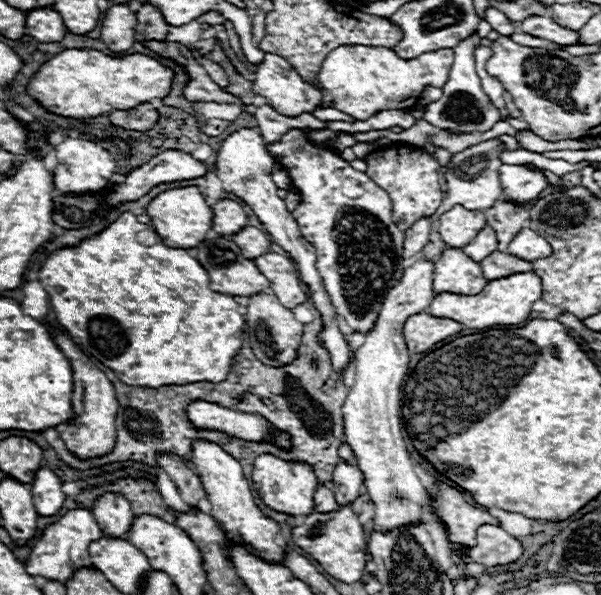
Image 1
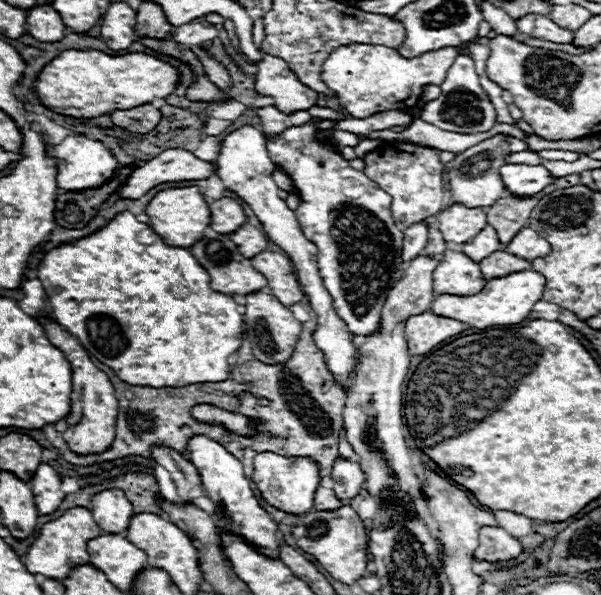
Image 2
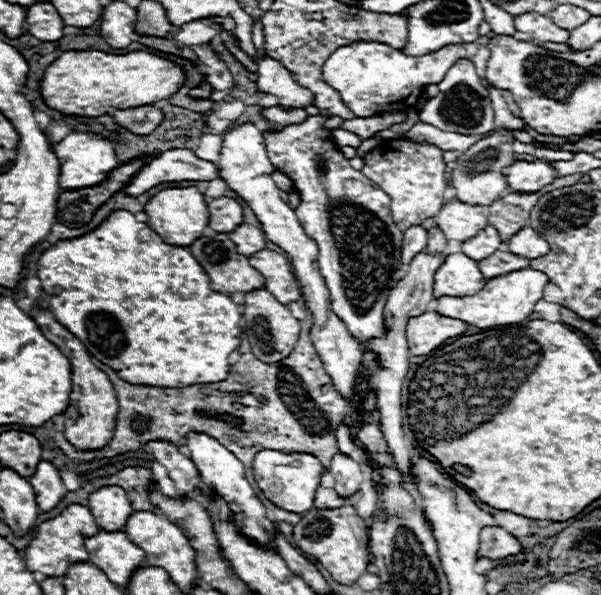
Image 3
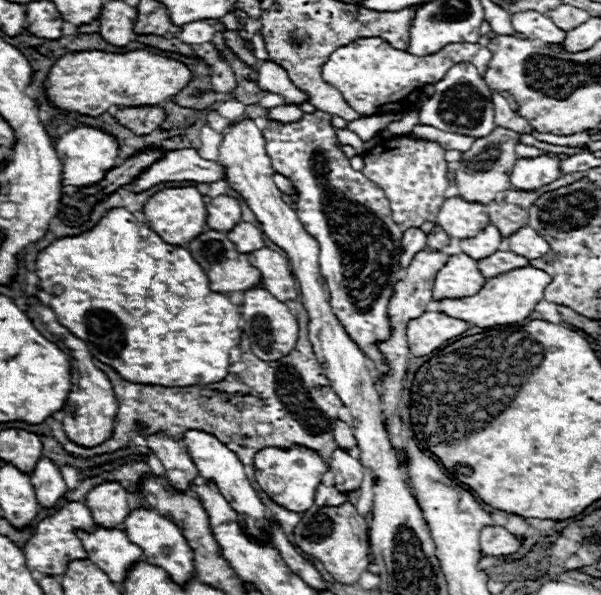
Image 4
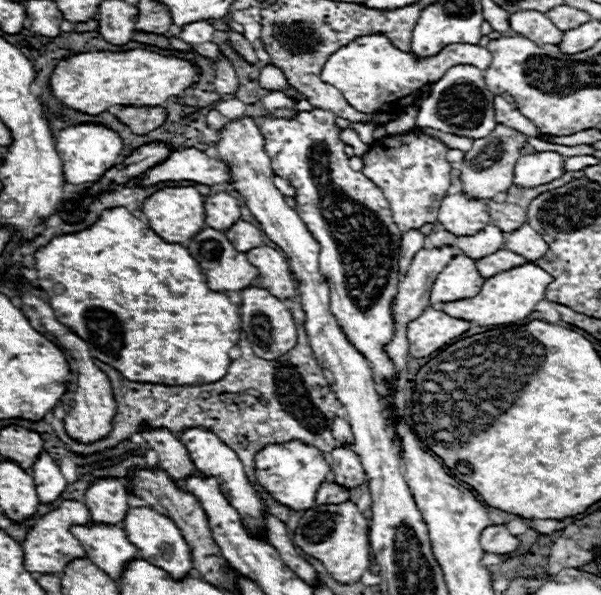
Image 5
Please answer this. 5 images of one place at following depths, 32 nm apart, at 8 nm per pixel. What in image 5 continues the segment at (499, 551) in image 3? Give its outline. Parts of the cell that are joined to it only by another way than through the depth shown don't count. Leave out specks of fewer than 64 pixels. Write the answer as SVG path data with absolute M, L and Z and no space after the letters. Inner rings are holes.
M488 526L482 532L482 548L484 552L494 552L494 554L508 554L514 552L520 546L518 538L508 532L508 528L502 526Z

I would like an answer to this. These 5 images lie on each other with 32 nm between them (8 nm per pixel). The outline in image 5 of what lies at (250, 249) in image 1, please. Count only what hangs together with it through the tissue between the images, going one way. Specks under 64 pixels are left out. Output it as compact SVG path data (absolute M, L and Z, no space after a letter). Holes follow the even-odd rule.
M238 220L234 222L228 230L226 230L226 238L234 244L234 248L238 248L240 252L248 252L250 248L256 248L262 242L262 230L256 228L250 222Z

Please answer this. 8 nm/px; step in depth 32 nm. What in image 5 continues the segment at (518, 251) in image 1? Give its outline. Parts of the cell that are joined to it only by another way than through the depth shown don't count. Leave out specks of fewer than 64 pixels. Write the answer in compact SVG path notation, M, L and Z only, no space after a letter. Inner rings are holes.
M524 224L518 230L508 234L506 248L510 248L512 252L518 252L520 256L526 256L526 260L538 260L548 252L548 244L528 224Z

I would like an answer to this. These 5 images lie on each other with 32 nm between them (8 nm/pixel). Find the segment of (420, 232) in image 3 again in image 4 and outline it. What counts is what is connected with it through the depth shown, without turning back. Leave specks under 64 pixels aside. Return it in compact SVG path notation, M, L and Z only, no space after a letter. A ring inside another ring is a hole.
M410 228L402 236L402 252L400 252L400 266L408 268L414 254L426 248L426 234L420 228Z

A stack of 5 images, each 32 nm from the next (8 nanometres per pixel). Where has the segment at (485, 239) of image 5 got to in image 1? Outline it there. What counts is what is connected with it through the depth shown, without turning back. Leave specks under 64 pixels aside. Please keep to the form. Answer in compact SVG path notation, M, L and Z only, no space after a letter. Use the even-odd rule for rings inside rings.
M490 226L482 228L478 236L462 248L462 252L466 252L466 256L470 256L472 260L484 260L486 256L490 256L490 252L496 252L496 250L498 250L498 238Z

